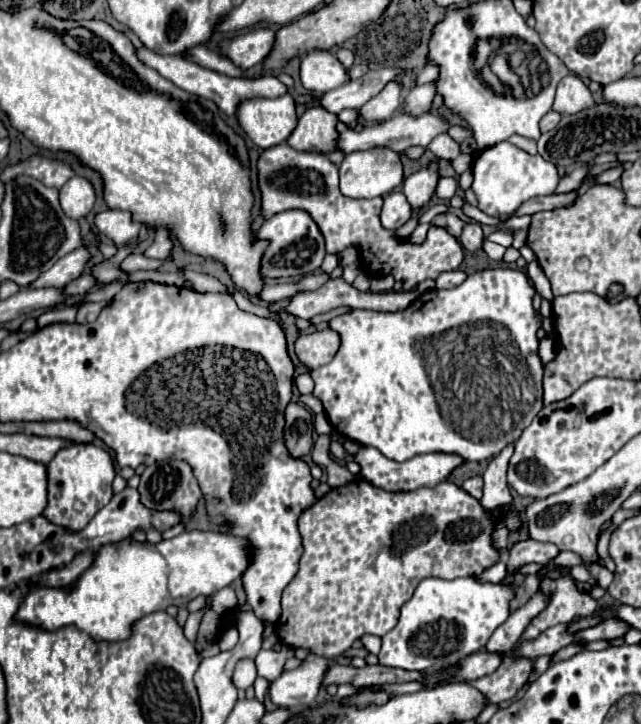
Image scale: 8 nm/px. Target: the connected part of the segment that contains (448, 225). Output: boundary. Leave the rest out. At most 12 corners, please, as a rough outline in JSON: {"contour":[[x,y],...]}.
{"contour":[[451,211],[437,215],[431,223],[459,237],[465,221]]}

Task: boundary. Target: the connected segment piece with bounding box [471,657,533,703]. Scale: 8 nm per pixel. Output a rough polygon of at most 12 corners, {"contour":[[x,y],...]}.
{"contour":[[507,657],[495,673],[471,681],[491,703],[515,697],[531,659]]}

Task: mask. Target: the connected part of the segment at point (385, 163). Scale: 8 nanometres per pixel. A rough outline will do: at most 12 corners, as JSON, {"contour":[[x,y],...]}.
{"contour":[[387,147],[347,153],[341,193],[383,197],[403,183]]}

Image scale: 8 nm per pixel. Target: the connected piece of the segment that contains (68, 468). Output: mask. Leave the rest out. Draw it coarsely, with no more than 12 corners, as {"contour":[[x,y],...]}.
{"contour":[[73,443],[47,465],[43,515],[83,529],[113,497],[113,459]]}

